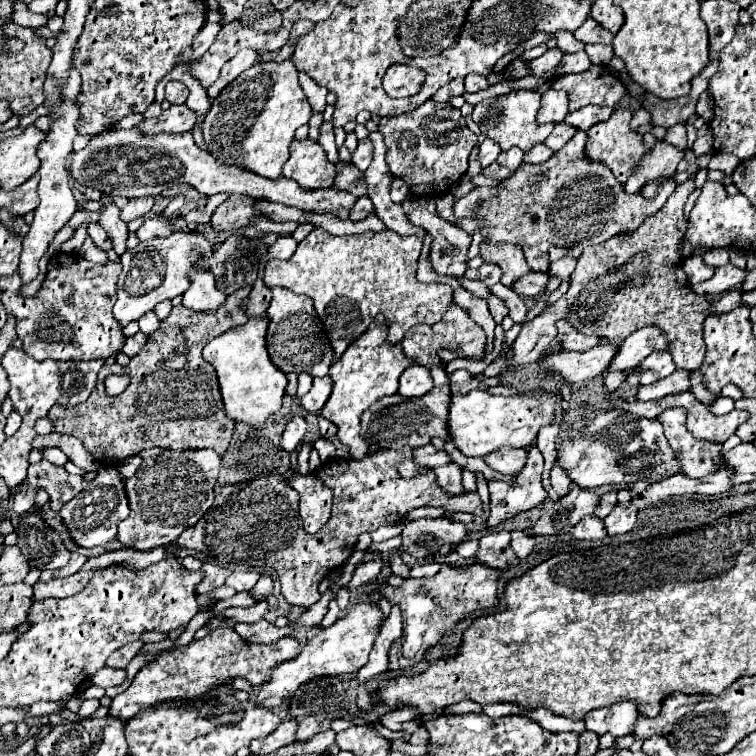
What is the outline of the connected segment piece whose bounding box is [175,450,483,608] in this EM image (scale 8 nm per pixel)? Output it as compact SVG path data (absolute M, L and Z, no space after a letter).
M383 450L383 452L377 452L377 454L365 456L363 460L353 460L353 458L349 458L349 460L325 462L325 464L321 466L321 476L316 477L321 479L323 484L329 484L329 486L331 486L331 490L333 490L333 510L331 510L331 518L327 520L327 524L325 524L319 532L315 532L315 534L307 534L307 532L303 530L303 526L301 526L301 520L299 520L299 494L287 484L287 480L289 480L287 476L291 476L291 472L285 472L285 474L281 474L281 476L263 476L263 478L257 478L257 480L251 480L251 482L243 482L243 484L229 484L229 486L219 486L219 484L217 484L217 486L215 486L215 502L213 502L213 506L209 508L209 512L205 512L203 518L201 518L197 524L193 524L191 528L187 528L187 532L183 532L183 536L179 536L179 540L175 540L175 544L177 544L177 546L191 548L191 550L199 550L199 552L209 554L209 556L213 556L213 558L223 558L225 564L243 564L243 566L265 566L265 568L273 568L273 570L277 572L277 576L279 576L281 592L283 592L285 600L287 600L289 604L301 606L301 608L309 608L309 606L313 606L313 604L319 600L319 596L321 596L321 594L319 594L319 584L321 584L321 580L323 580L327 574L331 574L333 570L337 570L339 566L343 566L343 564L349 560L349 556L351 556L353 550L355 550L355 544L357 544L359 534L363 534L363 532L375 532L375 530L377 530L379 526L383 526L383 524L399 524L399 522L405 518L405 514L407 514L409 510L421 508L421 506L441 506L441 508L445 508L447 512L471 512L473 516L483 516L483 504L481 504L481 498L479 498L477 492L447 494L447 492L437 484L435 472L433 472L431 468L425 470L425 472L415 474L413 478L403 478L403 476L399 474L399 466L401 466L401 454L395 452L395 450Z

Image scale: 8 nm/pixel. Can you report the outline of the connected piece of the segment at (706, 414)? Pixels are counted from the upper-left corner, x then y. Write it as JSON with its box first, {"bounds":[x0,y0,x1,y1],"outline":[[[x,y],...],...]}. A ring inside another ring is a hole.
{"bounds":[657,392,749,444],"outline":[[[689,392],[659,398],[657,404],[661,410],[671,406],[687,408],[687,430],[693,432],[697,440],[709,440],[709,442],[721,442],[721,444],[735,434],[739,424],[743,424],[749,418],[749,414],[743,410],[731,410],[729,414],[715,416],[709,412],[705,404],[695,400],[693,394]]]}

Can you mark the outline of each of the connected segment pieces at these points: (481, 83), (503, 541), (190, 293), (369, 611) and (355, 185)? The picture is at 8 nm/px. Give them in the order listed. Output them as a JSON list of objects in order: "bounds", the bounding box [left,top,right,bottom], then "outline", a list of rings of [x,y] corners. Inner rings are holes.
[{"bounds":[465,74,489,92],"outline":[[[471,74],[471,76],[465,78],[465,92],[479,92],[479,90],[485,90],[485,88],[489,88],[489,82],[487,82],[485,76]]]},{"bounds":[477,530,519,568],"outline":[[[505,530],[495,532],[495,534],[485,534],[479,540],[479,552],[477,552],[479,562],[485,566],[491,566],[491,568],[515,566],[519,562],[519,558],[511,550],[509,540],[511,540],[509,532],[505,532]]]},{"bounds":[183,272,225,312],"outline":[[[211,272],[191,274],[191,286],[183,294],[183,306],[197,312],[215,312],[225,304],[225,294],[217,288]]]},{"bounds":[257,602,383,708],"outline":[[[373,602],[355,604],[341,620],[337,620],[329,628],[323,628],[313,640],[309,640],[295,660],[287,660],[285,664],[279,664],[279,668],[275,668],[271,680],[263,684],[263,688],[257,694],[259,706],[273,708],[279,706],[283,700],[289,702],[297,692],[297,688],[315,676],[339,676],[347,672],[355,674],[361,666],[367,664],[367,656],[373,650],[373,642],[379,634],[381,622],[383,612],[377,604]]]},{"bounds":[335,160,367,196],"outline":[[[337,160],[339,174],[335,178],[335,186],[351,192],[353,196],[367,196],[367,184],[363,172],[353,164],[353,162],[343,162]]]}]

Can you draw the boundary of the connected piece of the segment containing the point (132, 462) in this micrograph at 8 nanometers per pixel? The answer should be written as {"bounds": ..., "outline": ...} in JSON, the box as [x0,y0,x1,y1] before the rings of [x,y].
{"bounds":[117,456,143,480],"outline":[[[133,456],[133,458],[125,460],[121,466],[117,466],[117,470],[119,470],[119,472],[121,472],[121,476],[127,480],[127,478],[131,478],[131,476],[137,472],[137,468],[141,466],[141,462],[143,462],[143,458],[141,458],[141,456]]]}

